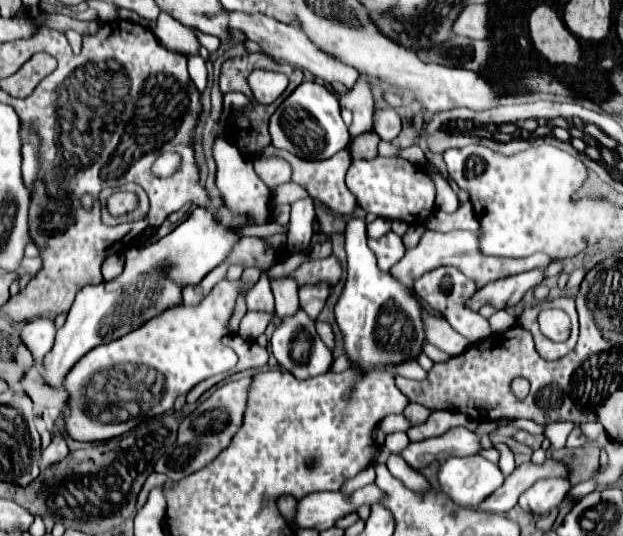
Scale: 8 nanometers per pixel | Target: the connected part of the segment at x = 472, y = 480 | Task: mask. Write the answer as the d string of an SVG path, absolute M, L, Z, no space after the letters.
M451 456L439 466L437 478L441 490L459 506L481 504L505 482L499 466L483 456Z

